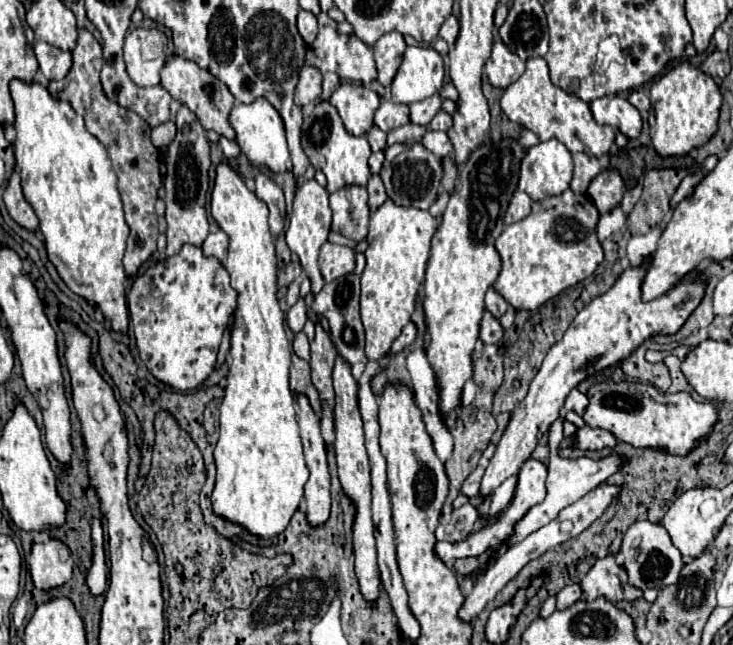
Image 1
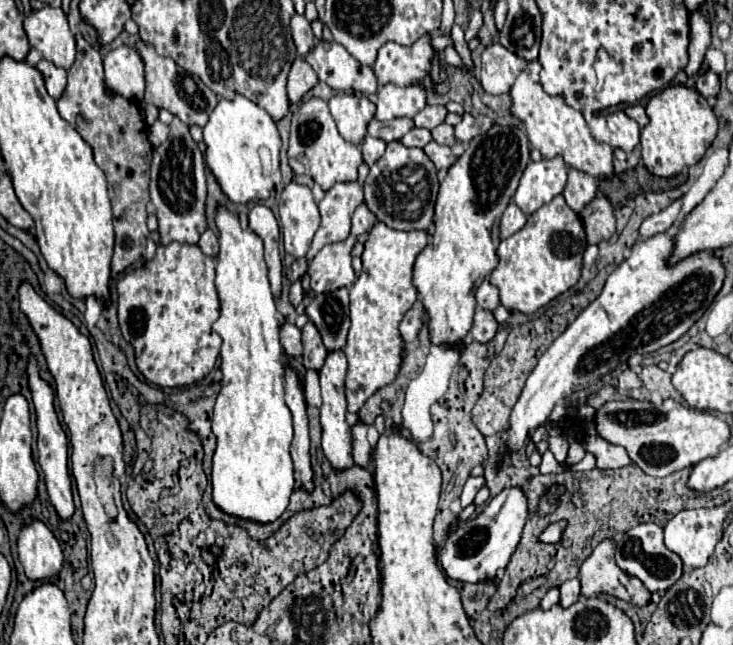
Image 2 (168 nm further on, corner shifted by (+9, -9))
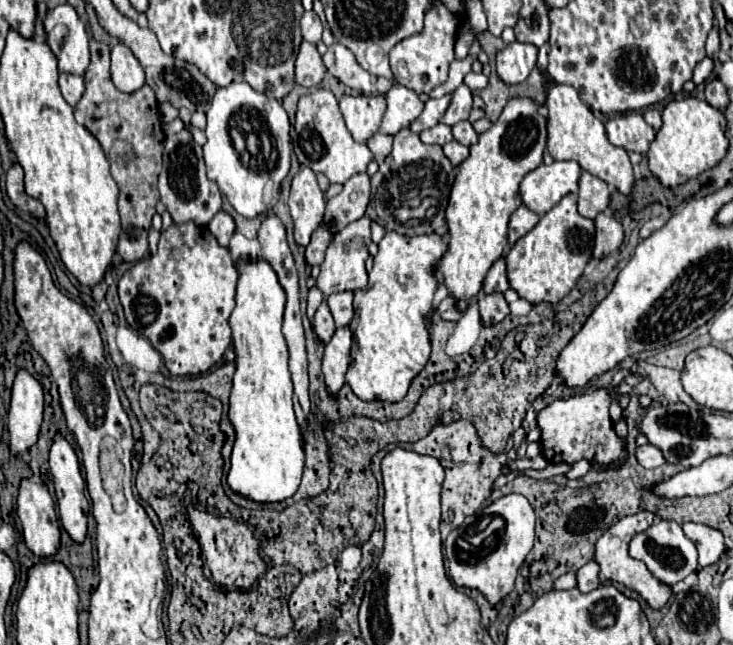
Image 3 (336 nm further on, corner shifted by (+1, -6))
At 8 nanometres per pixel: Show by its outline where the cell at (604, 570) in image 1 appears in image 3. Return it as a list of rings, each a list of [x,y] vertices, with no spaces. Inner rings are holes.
[[[640,511],[640,513],[636,513],[636,515],[630,515],[630,517],[620,519],[616,525],[612,525],[612,527],[598,539],[594,561],[598,561],[598,565],[600,565],[600,575],[598,575],[600,581],[616,581],[616,583],[622,583],[622,585],[626,585],[628,589],[636,591],[652,609],[662,609],[662,607],[666,605],[666,601],[670,599],[670,595],[672,595],[670,587],[668,587],[668,597],[666,597],[666,585],[660,583],[658,579],[654,579],[642,561],[636,561],[636,559],[632,559],[632,557],[628,555],[628,543],[630,543],[630,539],[632,539],[636,533],[648,529],[648,527],[652,525],[652,521],[654,521],[654,515],[652,515],[650,511]]]

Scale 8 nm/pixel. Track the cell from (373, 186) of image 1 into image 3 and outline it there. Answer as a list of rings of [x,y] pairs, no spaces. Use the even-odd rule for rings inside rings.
[[[362,217],[342,229],[334,241],[326,249],[326,259],[320,265],[320,275],[316,279],[316,287],[328,297],[338,291],[356,291],[368,283],[366,275],[366,259],[368,259],[368,245],[370,245],[370,217]]]

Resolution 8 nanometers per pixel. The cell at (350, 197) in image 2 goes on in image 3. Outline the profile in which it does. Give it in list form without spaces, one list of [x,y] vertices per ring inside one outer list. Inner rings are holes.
[[[356,173],[344,183],[340,195],[326,201],[324,225],[328,225],[330,233],[338,233],[352,221],[360,219],[366,213],[366,205],[370,199],[370,177],[366,173]]]

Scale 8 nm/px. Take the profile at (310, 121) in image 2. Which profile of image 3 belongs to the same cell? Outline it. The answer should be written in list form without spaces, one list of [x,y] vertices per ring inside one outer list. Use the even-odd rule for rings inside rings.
[[[314,89],[300,97],[294,129],[298,137],[294,137],[292,143],[300,165],[310,167],[314,173],[324,173],[330,183],[344,185],[352,175],[364,173],[368,163],[374,159],[366,143],[356,143],[352,139],[338,109],[338,99],[330,89]]]

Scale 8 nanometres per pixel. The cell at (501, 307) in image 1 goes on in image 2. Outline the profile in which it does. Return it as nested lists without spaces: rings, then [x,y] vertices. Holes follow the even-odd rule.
[[[484,280],[484,282],[480,284],[480,288],[476,290],[476,300],[478,300],[478,306],[480,306],[480,308],[494,310],[496,306],[500,306],[498,288],[496,288],[494,284],[490,284],[488,280]]]

